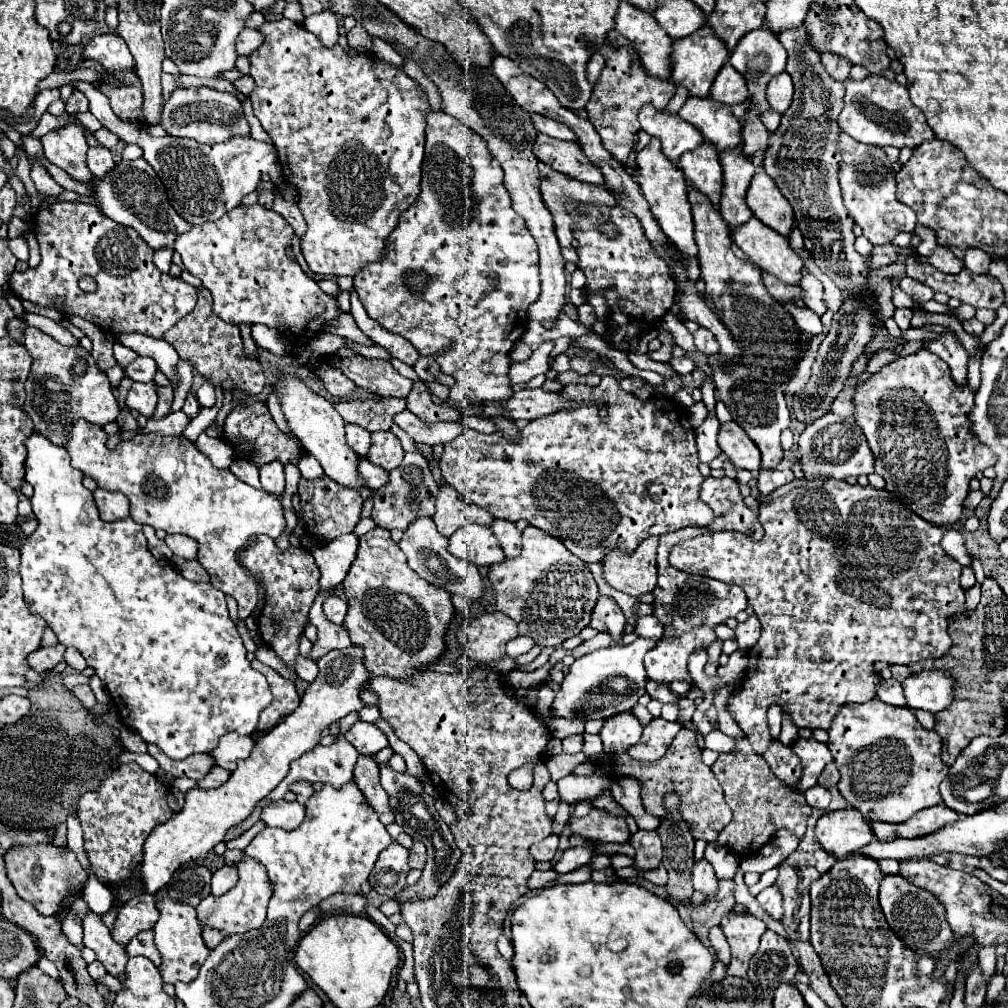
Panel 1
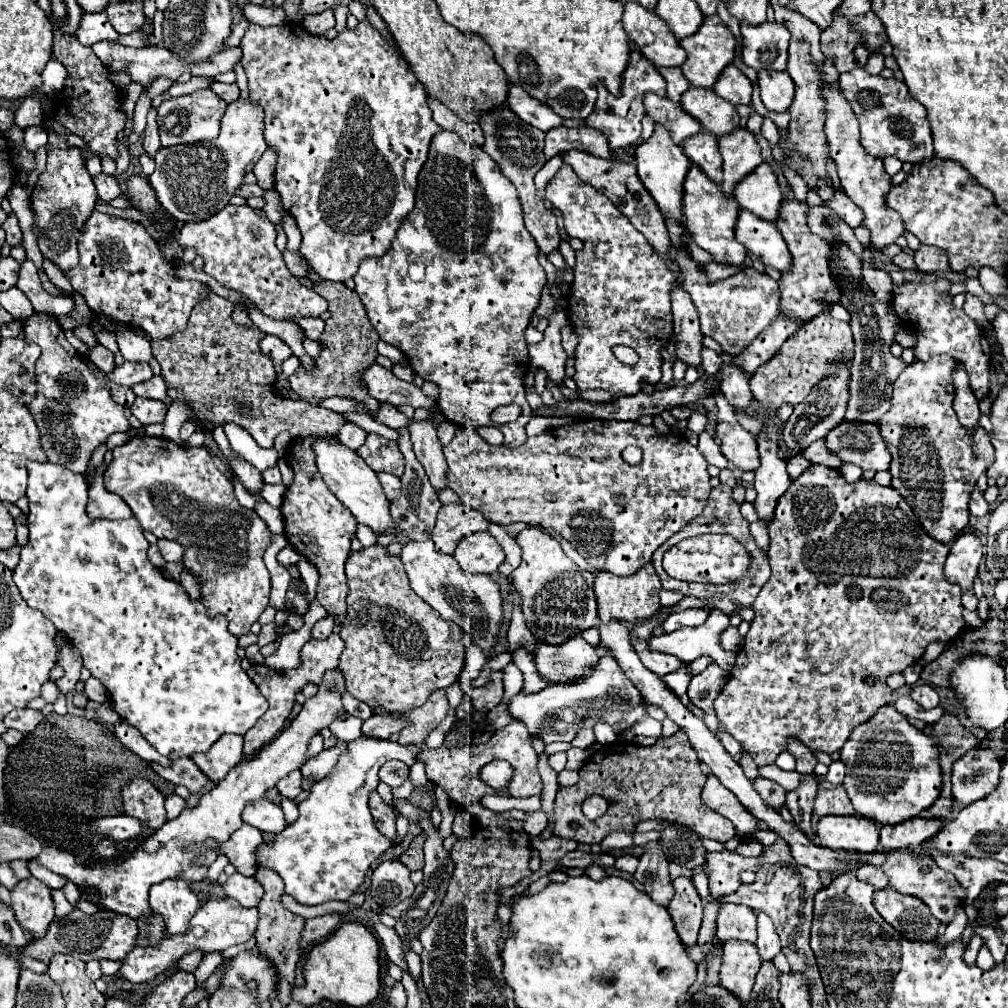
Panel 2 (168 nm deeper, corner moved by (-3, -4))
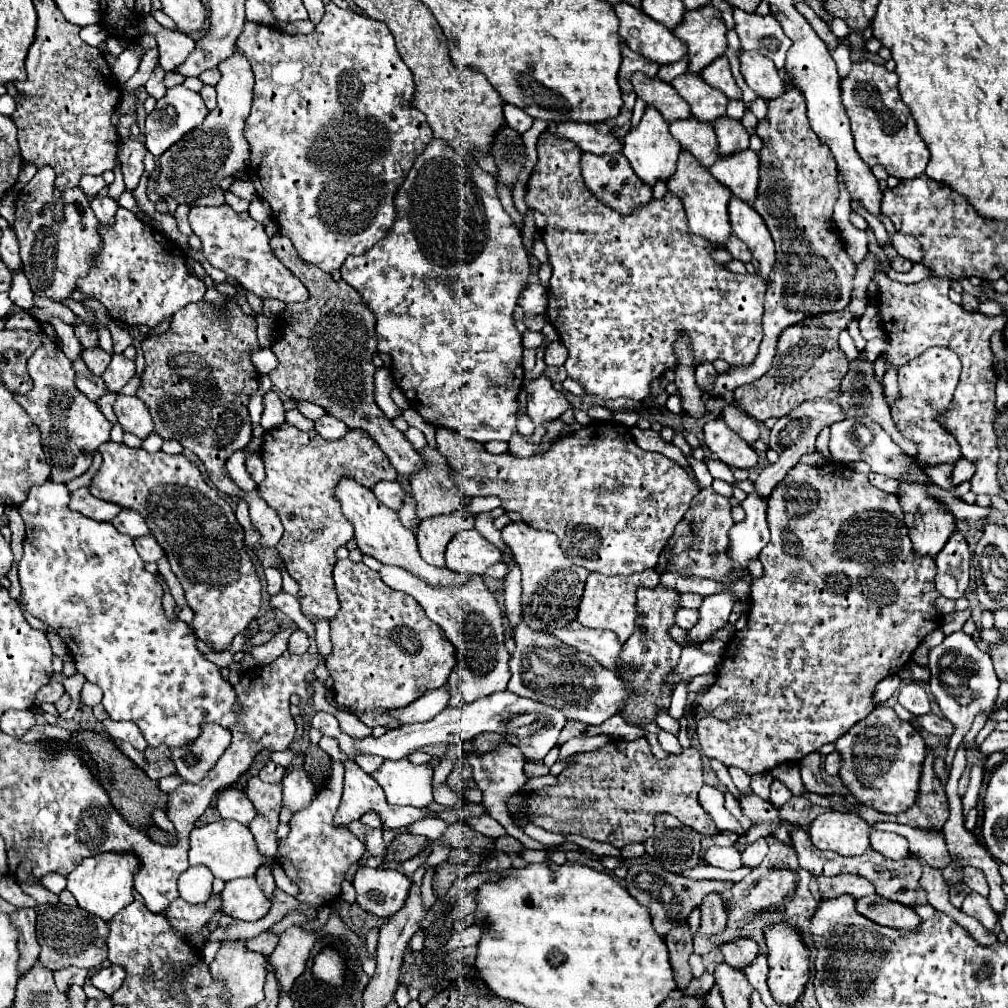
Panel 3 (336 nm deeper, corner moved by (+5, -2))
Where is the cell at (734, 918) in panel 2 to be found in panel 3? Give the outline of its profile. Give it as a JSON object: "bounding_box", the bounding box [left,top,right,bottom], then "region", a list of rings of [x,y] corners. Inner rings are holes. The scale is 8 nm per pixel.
{"bounding_box":[720,937,758,969],"region":[[[736,937],[724,945],[720,945],[724,961],[738,969],[744,969],[758,953],[758,943],[752,937]]]}

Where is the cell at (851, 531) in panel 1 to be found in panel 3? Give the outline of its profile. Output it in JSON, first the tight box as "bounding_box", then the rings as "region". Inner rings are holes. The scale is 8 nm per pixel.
{"bounding_box":[698,463,940,775],"region":[[[804,463],[794,465],[768,497],[768,527],[770,527],[772,539],[758,556],[764,565],[764,575],[754,579],[750,585],[748,623],[742,631],[736,631],[728,641],[726,653],[722,655],[722,667],[718,671],[716,683],[708,689],[708,693],[702,699],[702,707],[706,709],[708,715],[698,723],[698,739],[700,739],[702,755],[714,757],[724,765],[738,765],[748,775],[768,773],[770,769],[786,761],[800,761],[802,757],[820,751],[822,745],[834,743],[836,739],[840,739],[852,725],[868,717],[870,711],[876,707],[874,703],[876,685],[884,677],[896,675],[900,669],[904,669],[910,663],[914,649],[924,641],[924,637],[940,627],[940,615],[934,605],[934,601],[940,597],[940,593],[934,587],[934,577],[936,577],[934,559],[926,555],[920,557],[914,551],[912,541],[908,537],[902,509],[898,505],[898,497],[876,489],[868,481],[868,475],[856,473],[848,467],[848,477],[844,477],[842,465],[836,465],[832,471],[826,471],[824,467],[816,467],[816,465],[804,465]],[[726,699],[742,701],[742,715],[734,721],[720,721],[712,717],[712,709],[716,709]]]}

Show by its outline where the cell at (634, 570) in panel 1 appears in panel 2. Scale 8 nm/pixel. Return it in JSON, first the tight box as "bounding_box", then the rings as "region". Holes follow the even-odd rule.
{"bounding_box":[594,563,662,623],"region":[[[652,563],[644,565],[636,575],[630,577],[616,577],[608,571],[602,571],[596,575],[594,581],[594,593],[596,593],[596,603],[598,603],[598,617],[602,623],[610,621],[624,621],[624,623],[640,623],[652,617],[660,609],[660,599],[658,591],[662,589],[662,583],[652,567]]]}

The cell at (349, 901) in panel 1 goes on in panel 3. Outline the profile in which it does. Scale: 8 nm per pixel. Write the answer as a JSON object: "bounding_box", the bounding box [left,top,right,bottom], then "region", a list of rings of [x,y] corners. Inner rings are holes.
{"bounding_box":[270,927,316,991],"region":[[[290,927],[280,935],[280,941],[270,955],[270,963],[276,967],[282,991],[290,989],[296,977],[304,971],[306,959],[316,941],[316,931],[306,931],[302,927]]]}

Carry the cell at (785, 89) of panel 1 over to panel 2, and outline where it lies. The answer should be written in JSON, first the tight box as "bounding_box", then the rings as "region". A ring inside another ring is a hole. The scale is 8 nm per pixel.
{"bounding_box":[758,71,794,111],"region":[[[758,71],[760,97],[770,111],[788,111],[794,101],[794,83],[786,71]]]}

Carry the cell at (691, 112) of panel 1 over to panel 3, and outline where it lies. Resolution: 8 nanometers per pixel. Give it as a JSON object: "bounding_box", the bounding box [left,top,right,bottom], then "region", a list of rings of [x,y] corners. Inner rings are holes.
{"bounding_box":[672,73,728,123],"region":[[[684,73],[672,81],[672,87],[690,105],[692,115],[698,121],[714,123],[716,119],[726,115],[726,105],[728,105],[726,95],[722,95],[722,93],[714,91],[710,85],[706,85],[700,75]]]}

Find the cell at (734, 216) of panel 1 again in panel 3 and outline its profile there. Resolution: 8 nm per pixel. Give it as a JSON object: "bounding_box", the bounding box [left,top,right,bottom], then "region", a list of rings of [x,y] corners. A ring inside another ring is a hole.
{"bounding_box":[714,117,750,157],"region":[[[720,117],[718,121],[714,121],[714,131],[718,137],[718,155],[720,157],[734,155],[734,153],[748,149],[750,135],[742,127],[740,121],[730,119],[730,117]]]}

